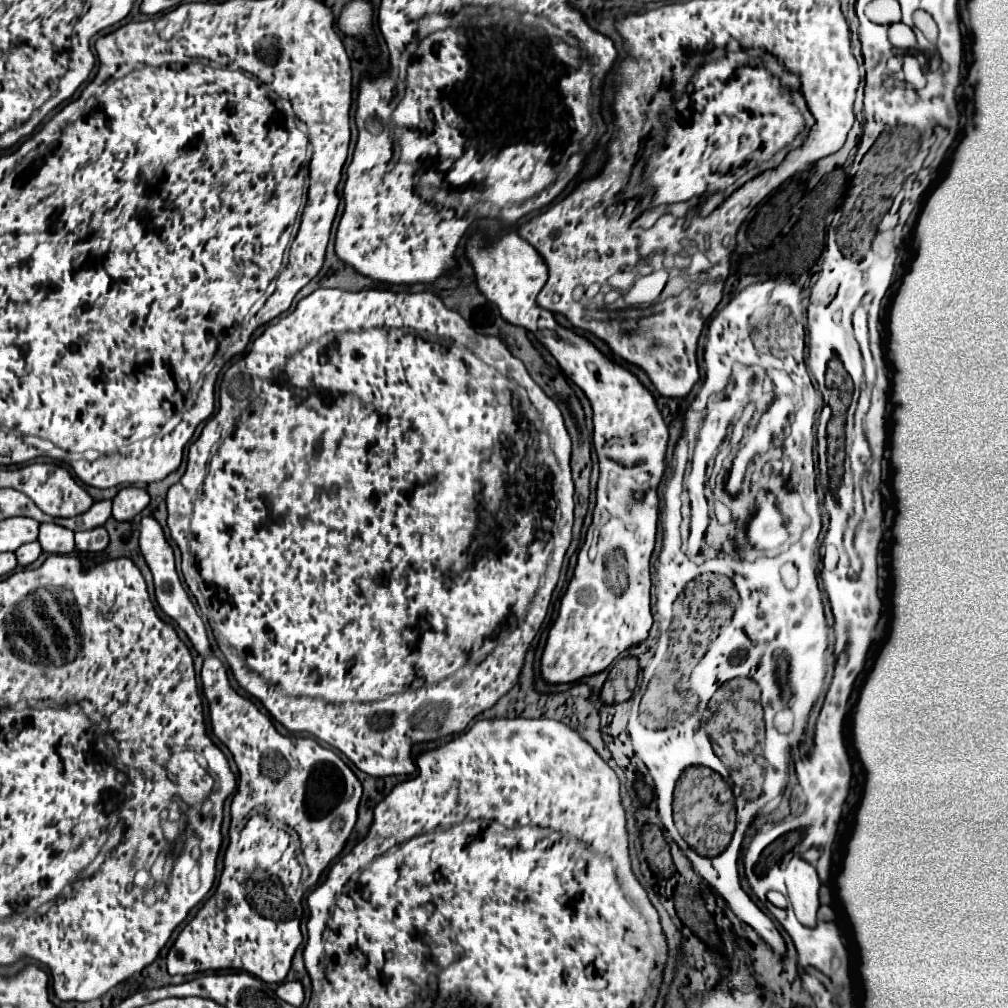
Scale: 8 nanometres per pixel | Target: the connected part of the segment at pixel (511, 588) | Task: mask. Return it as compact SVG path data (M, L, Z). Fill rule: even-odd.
M318 288L310 296L302 298L296 306L296 310L272 326L264 330L262 336L258 336L252 344L252 348L234 362L222 376L220 384L220 408L218 412L206 422L202 434L188 450L188 468L180 482L176 482L166 496L168 504L168 528L172 540L178 544L182 561L181 570L184 581L192 594L196 596L196 602L202 610L202 614L208 618L210 628L214 630L214 636L218 640L220 650L224 652L234 678L238 684L256 696L264 708L270 712L274 720L278 720L282 726L286 726L290 732L308 732L319 743L334 746L342 754L346 754L358 770L370 774L370 776L410 776L416 772L416 764L412 758L412 748L422 742L432 742L438 738L444 738L448 734L464 732L466 726L484 710L496 706L496 702L506 696L518 682L524 668L526 652L536 638L548 606L552 598L552 590L556 588L558 574L562 568L564 554L570 546L572 538L572 522L574 522L574 484L570 474L570 438L562 420L562 412L556 402L548 398L538 384L530 378L530 374L524 370L524 364L510 354L510 350L494 336L482 336L478 334L458 312L448 310L444 302L430 291L418 292L418 294L394 294L390 290L360 290L360 292L348 292L340 288Z

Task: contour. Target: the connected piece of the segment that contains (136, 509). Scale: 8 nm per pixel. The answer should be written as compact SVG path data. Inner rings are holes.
M134 486L122 488L116 494L116 498L112 500L112 516L118 522L132 520L134 516L138 516L148 506L148 502L150 502L150 498L148 498L146 490L134 488Z

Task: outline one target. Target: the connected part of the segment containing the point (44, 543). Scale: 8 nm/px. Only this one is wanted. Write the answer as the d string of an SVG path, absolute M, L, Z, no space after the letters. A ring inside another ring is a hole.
M40 524L38 542L44 552L70 554L74 552L74 532L58 524Z

